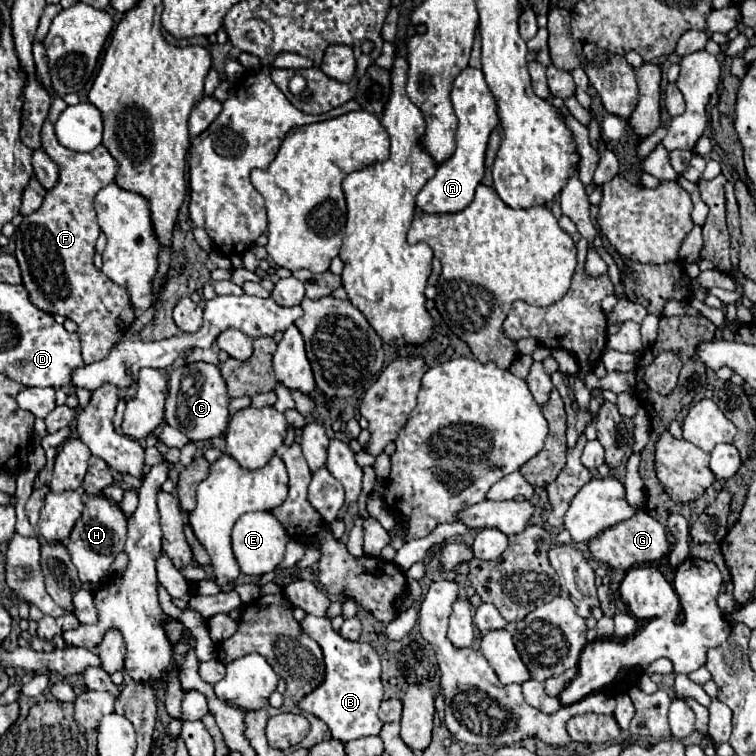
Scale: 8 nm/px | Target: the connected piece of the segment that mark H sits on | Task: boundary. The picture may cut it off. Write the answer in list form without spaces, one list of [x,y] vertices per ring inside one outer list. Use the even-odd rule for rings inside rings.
[[[89,498],[85,502],[85,510],[83,510],[81,518],[73,526],[69,538],[63,542],[71,554],[71,560],[77,568],[77,572],[79,572],[81,584],[97,584],[107,578],[115,556],[125,550],[125,540],[127,540],[125,526],[127,526],[125,516],[109,500]]]

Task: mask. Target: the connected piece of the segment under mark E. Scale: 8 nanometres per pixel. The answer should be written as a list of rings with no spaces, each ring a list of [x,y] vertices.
[[[247,512],[235,522],[231,540],[241,572],[249,576],[263,576],[267,572],[273,572],[281,564],[285,556],[285,546],[289,542],[289,534],[281,526],[281,522],[273,518],[271,512]]]

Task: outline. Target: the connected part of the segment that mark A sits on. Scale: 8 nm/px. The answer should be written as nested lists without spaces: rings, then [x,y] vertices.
[[[465,68],[453,82],[451,90],[451,102],[455,116],[459,120],[455,144],[455,154],[441,166],[437,166],[437,174],[425,184],[425,188],[417,194],[417,208],[421,208],[427,214],[457,214],[465,206],[471,204],[475,188],[479,186],[483,174],[485,174],[485,148],[491,130],[499,124],[497,116],[497,104],[487,88],[487,82],[483,78],[481,70]]]

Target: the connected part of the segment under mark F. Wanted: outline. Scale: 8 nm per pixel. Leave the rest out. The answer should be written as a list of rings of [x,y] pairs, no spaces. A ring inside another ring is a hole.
[[[49,120],[43,124],[41,142],[43,150],[59,166],[59,180],[53,190],[47,190],[41,208],[25,216],[17,228],[15,258],[31,302],[45,312],[69,318],[79,326],[77,332],[81,338],[83,360],[89,364],[107,358],[109,350],[123,338],[123,330],[117,326],[117,320],[129,324],[135,318],[125,288],[123,294],[119,294],[119,286],[105,278],[105,274],[93,264],[95,242],[101,234],[93,198],[101,188],[113,182],[119,166],[105,146],[97,146],[87,154],[67,150],[59,144]]]

